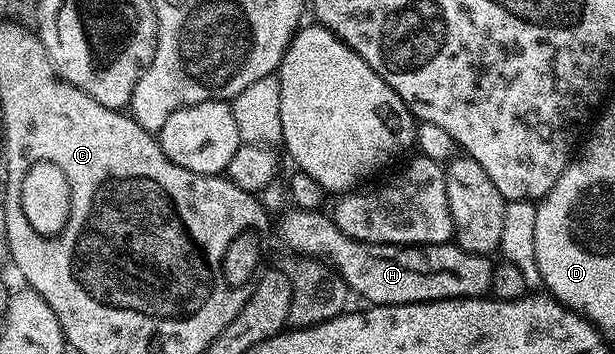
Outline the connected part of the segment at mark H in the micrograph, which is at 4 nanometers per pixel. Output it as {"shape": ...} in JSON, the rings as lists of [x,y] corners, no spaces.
{"shape":[[[290,207],[282,215],[282,222],[279,225],[277,222],[276,233],[282,236],[283,243],[292,252],[299,253],[297,255],[299,258],[326,262],[334,272],[342,276],[343,283],[353,296],[355,293],[356,296],[363,297],[371,306],[419,305],[425,301],[451,301],[457,297],[485,297],[490,293],[495,262],[481,253],[465,253],[456,243],[403,246],[368,243],[344,235],[344,231],[340,231],[333,216],[326,211]]]}

